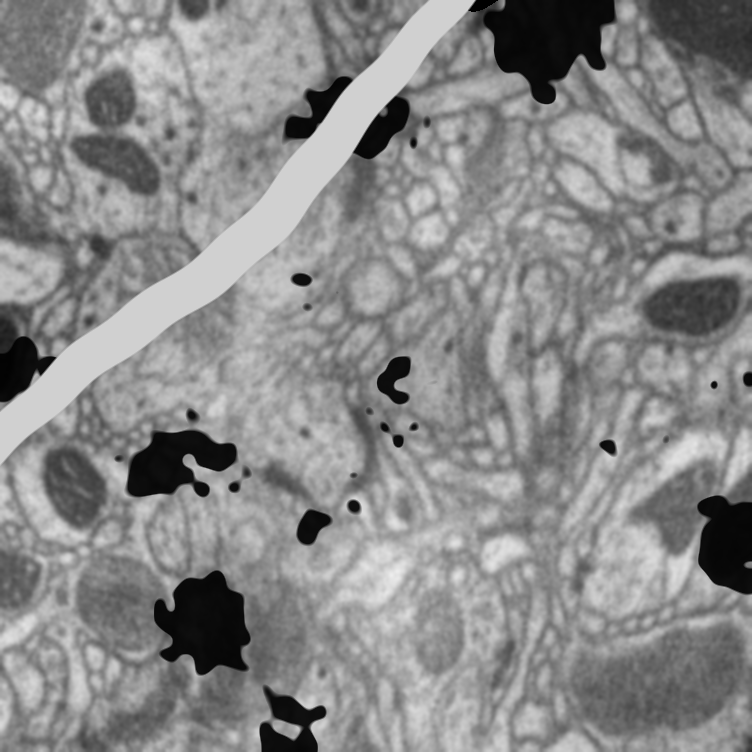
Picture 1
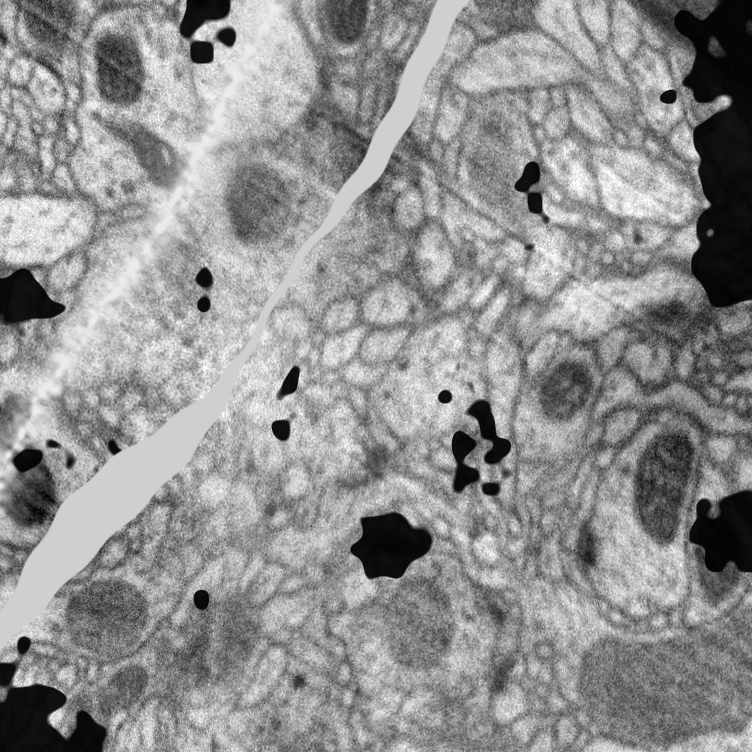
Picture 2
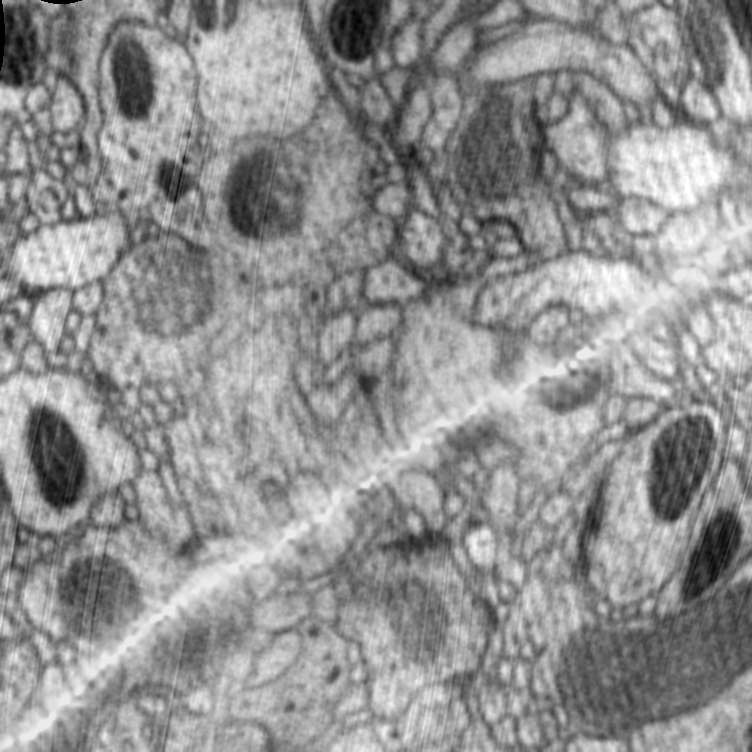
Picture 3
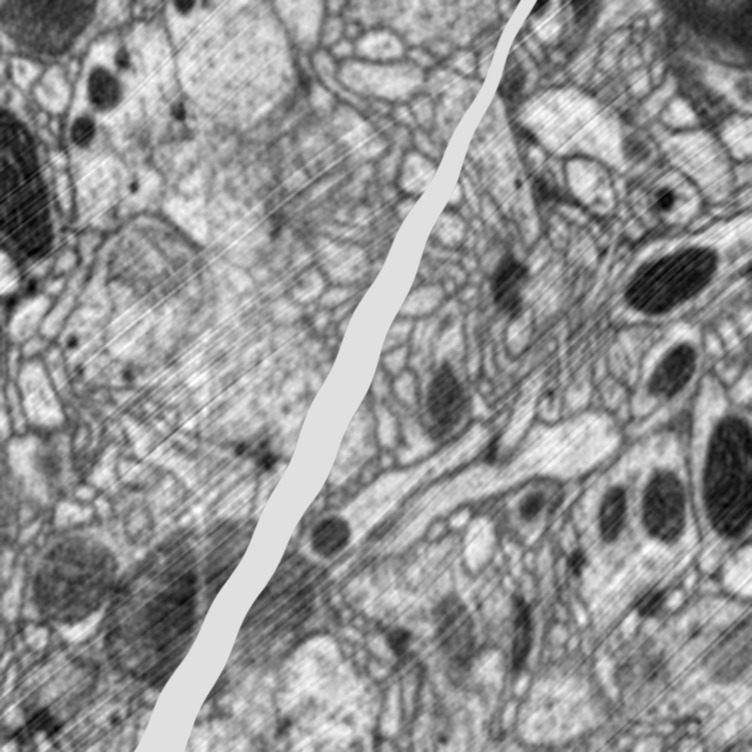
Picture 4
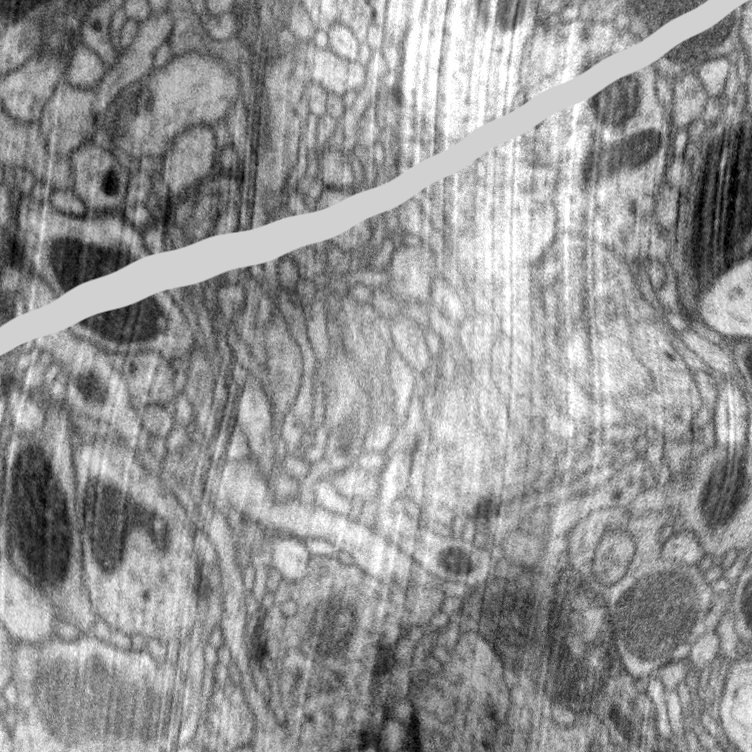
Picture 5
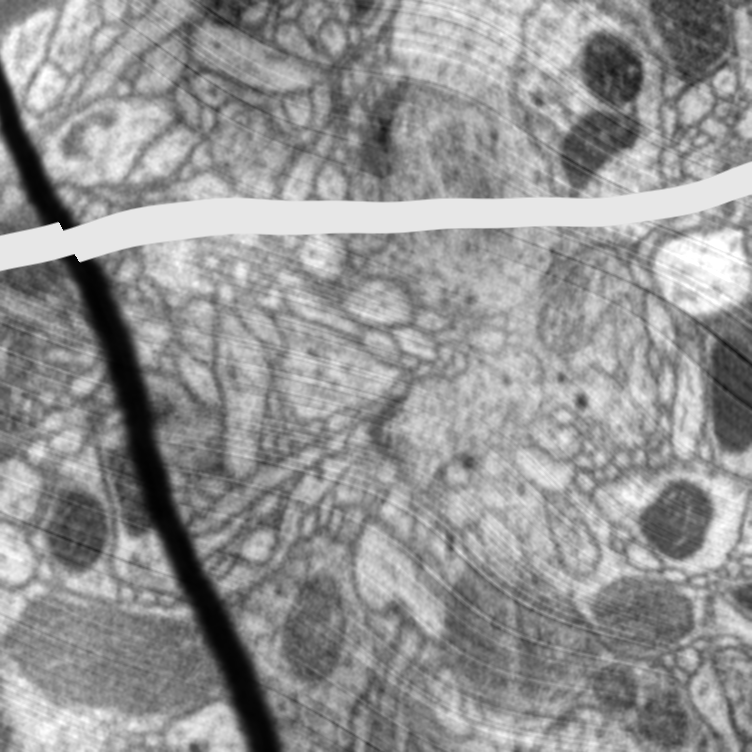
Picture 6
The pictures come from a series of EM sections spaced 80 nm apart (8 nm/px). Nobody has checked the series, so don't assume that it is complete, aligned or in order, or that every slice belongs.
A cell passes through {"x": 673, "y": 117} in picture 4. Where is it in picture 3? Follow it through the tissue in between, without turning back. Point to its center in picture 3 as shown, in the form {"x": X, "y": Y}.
{"x": 701, "y": 106}

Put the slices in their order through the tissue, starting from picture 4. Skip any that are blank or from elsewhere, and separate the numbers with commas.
4, 5, 1, 6, 2, 3

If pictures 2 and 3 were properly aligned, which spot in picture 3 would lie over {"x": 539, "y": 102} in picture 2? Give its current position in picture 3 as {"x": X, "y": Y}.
{"x": 540, "y": 88}

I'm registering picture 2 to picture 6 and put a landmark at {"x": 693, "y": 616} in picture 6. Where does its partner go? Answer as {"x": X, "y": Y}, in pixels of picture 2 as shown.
{"x": 63, "y": 619}

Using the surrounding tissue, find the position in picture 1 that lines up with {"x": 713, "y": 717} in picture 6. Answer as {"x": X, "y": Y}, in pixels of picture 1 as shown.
{"x": 70, "y": 720}

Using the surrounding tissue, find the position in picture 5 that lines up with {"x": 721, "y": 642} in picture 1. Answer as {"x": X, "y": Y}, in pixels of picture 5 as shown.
{"x": 49, "y": 671}

